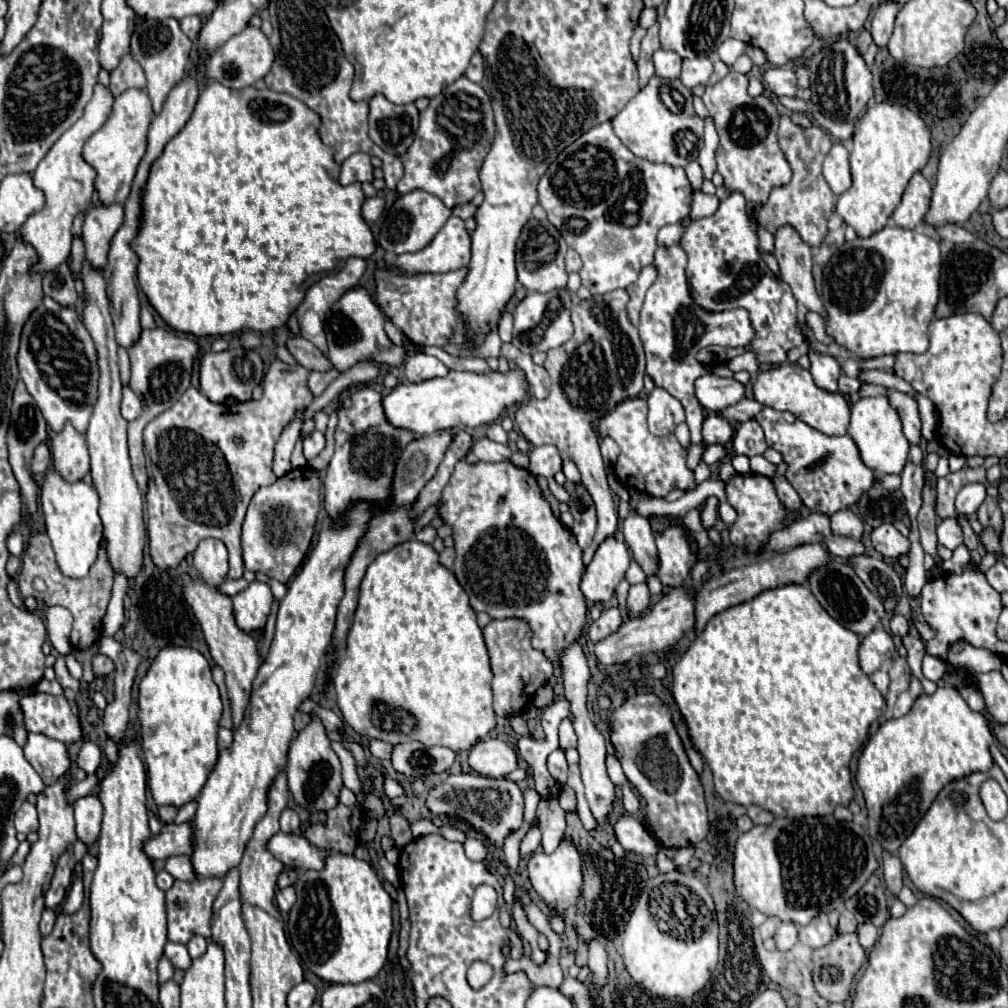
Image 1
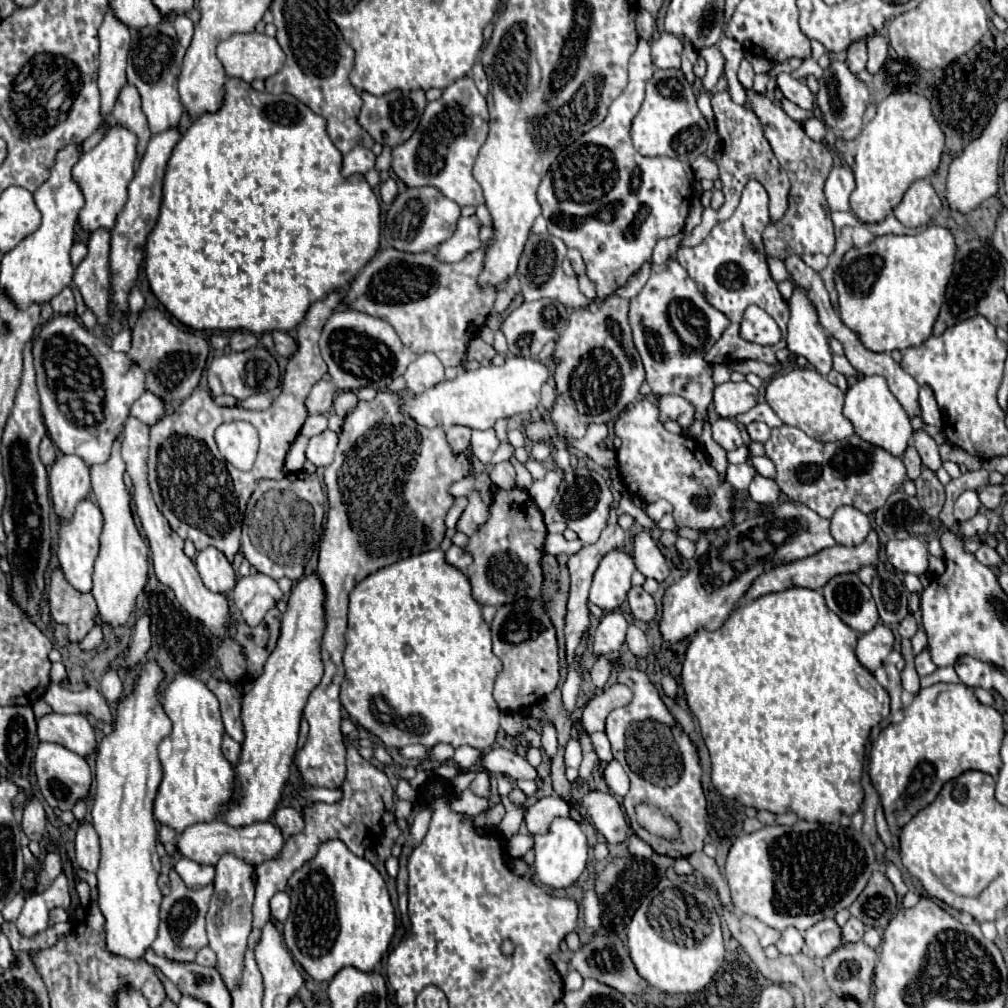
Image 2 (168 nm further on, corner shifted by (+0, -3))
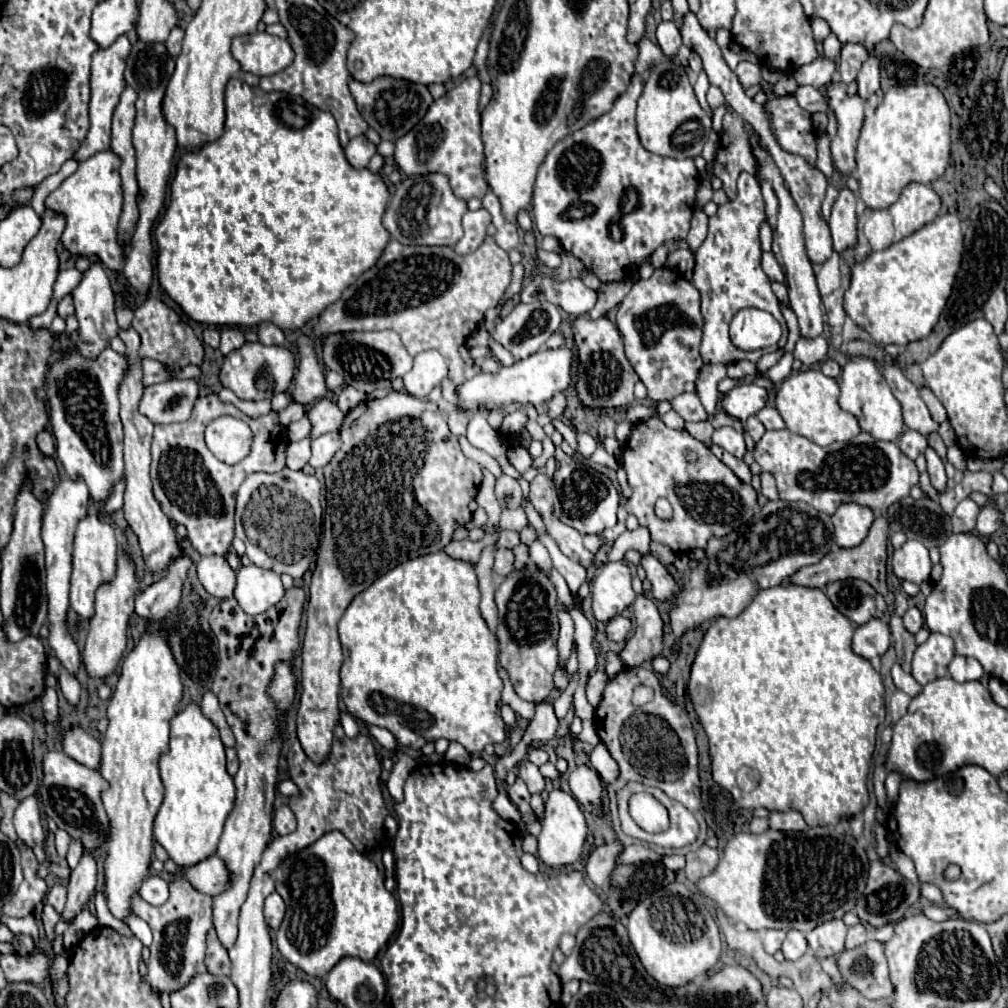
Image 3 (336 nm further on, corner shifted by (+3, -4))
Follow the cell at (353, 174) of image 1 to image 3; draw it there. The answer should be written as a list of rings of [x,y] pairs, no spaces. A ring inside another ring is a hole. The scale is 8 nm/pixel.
[[[358,135],[344,147],[344,151],[346,151],[346,159],[350,161],[350,165],[356,169],[362,169],[368,165],[370,157],[376,153],[376,145],[370,143],[364,135]]]

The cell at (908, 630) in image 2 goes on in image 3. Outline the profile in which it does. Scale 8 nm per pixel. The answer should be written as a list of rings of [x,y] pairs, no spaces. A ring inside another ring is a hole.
[[[912,605],[912,607],[904,613],[904,625],[906,625],[906,629],[908,629],[910,633],[916,633],[916,631],[924,625],[924,617],[922,617],[922,613],[920,613],[918,607]]]

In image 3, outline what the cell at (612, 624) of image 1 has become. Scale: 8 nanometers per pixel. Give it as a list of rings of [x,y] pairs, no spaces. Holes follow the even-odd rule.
[[[618,615],[618,617],[614,617],[614,619],[608,621],[606,633],[608,633],[608,639],[610,639],[610,641],[614,641],[614,643],[622,643],[622,641],[626,641],[630,629],[632,629],[632,621],[630,621],[628,617]]]

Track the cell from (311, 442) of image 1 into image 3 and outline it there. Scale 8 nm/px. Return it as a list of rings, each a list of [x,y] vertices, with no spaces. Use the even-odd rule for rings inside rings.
[[[324,433],[318,439],[312,441],[312,457],[310,457],[310,465],[312,467],[324,467],[328,465],[328,461],[334,457],[334,453],[340,449],[340,435],[334,433]]]

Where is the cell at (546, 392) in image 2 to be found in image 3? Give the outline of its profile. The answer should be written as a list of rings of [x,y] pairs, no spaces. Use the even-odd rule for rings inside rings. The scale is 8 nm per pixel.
[[[558,393],[556,397],[552,397],[552,399],[548,401],[548,415],[550,415],[550,417],[562,415],[564,409],[566,409],[566,397],[564,397],[564,393]]]

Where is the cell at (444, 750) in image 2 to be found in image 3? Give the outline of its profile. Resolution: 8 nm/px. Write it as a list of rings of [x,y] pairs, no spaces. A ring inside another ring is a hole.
[[[450,743],[448,751],[446,751],[446,761],[454,763],[454,765],[468,765],[470,763],[470,753],[464,751],[464,747],[460,747],[460,743]]]

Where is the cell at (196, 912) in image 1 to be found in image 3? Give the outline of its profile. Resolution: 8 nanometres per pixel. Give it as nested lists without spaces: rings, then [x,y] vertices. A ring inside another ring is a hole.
[[[174,877],[170,881],[170,899],[160,905],[148,905],[138,895],[132,895],[130,911],[144,919],[152,929],[152,945],[150,945],[150,961],[148,973],[142,977],[144,983],[152,987],[152,993],[172,993],[180,987],[186,987],[196,973],[204,973],[204,949],[206,949],[206,933],[212,929],[212,897],[196,891],[186,879]]]

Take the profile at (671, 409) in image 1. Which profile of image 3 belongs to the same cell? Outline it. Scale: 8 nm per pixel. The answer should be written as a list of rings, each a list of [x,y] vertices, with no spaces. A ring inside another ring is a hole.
[[[684,393],[672,399],[672,409],[684,419],[684,421],[706,421],[708,413],[704,411],[700,399],[696,393]]]

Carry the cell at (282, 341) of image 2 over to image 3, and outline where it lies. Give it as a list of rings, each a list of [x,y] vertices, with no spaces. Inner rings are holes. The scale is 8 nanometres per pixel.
[[[260,323],[258,325],[258,341],[262,345],[282,345],[284,333],[274,323]]]

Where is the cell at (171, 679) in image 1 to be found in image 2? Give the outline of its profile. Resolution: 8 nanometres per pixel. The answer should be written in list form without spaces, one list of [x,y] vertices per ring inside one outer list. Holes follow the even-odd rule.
[[[175,674],[161,696],[161,704],[173,722],[173,730],[159,744],[163,780],[155,798],[155,818],[181,834],[187,826],[211,822],[225,812],[229,800],[233,798],[235,772],[221,752],[221,738],[225,730],[219,700],[203,680],[193,674]]]

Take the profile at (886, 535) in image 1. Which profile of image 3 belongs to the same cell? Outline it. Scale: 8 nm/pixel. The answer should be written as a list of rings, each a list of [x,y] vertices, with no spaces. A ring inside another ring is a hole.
[[[906,541],[900,549],[892,555],[892,569],[898,579],[912,581],[916,585],[930,579],[932,561],[928,557],[928,549],[920,541]]]

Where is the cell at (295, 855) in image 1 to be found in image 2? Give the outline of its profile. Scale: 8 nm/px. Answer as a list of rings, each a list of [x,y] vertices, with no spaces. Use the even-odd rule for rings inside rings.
[[[223,820],[213,822],[201,822],[193,824],[183,834],[177,836],[177,852],[185,858],[191,858],[199,864],[215,866],[223,854],[235,854],[237,858],[243,858],[243,862],[251,862],[251,866],[259,866],[259,862],[267,862],[271,858],[279,858],[279,850],[283,850],[283,834],[281,830],[271,822],[255,822],[251,826],[233,828],[227,826]]]

